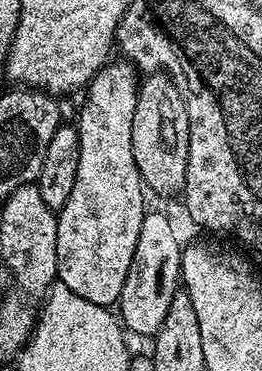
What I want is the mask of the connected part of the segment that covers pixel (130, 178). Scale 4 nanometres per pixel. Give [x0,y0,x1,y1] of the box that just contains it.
[56,60,140,308]

